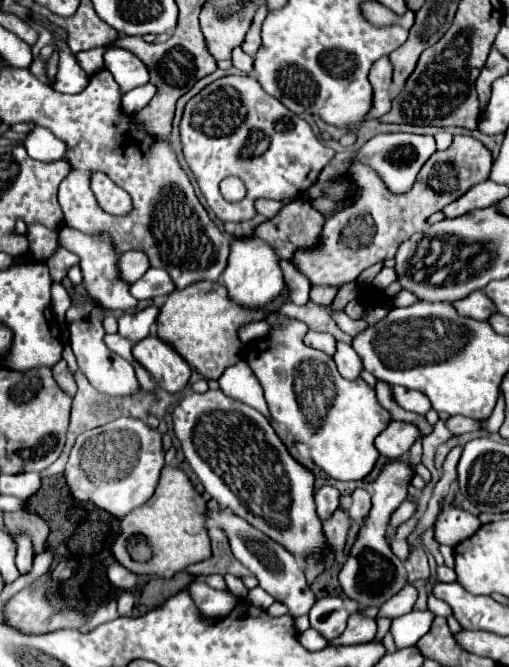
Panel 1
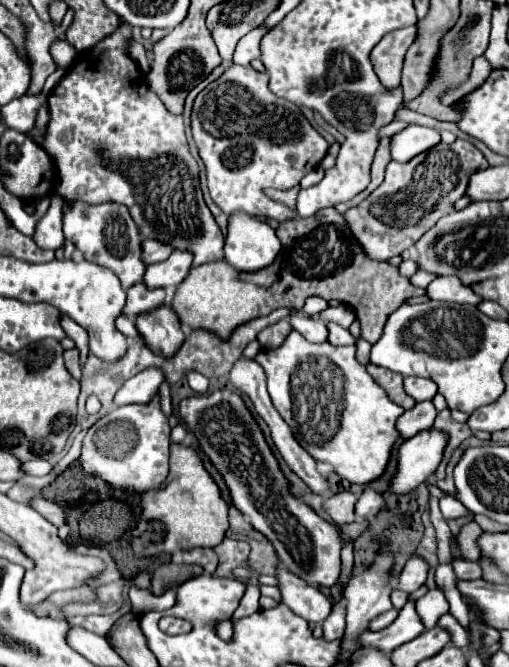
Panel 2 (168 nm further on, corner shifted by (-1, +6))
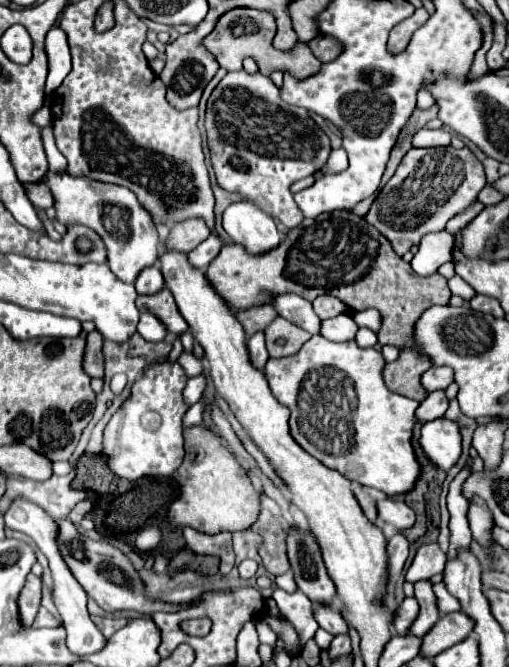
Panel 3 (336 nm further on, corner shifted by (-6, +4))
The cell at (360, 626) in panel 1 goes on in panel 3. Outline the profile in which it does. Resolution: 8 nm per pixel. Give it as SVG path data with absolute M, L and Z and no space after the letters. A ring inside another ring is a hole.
M414 597L404 599L402 605L394 613L394 621L392 621L394 631L396 633L406 633L408 627L412 625L412 621L416 619L416 615L418 615L418 603L416 603L416 599Z

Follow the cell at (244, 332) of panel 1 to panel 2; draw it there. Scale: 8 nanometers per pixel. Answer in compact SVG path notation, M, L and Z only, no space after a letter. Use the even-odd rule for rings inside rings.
M341 303L339 307L329 307L329 309L323 311L319 317L325 319L325 321L335 321L335 323L339 323L339 325L345 327L345 329L349 329L351 323L357 319L355 309L353 309L351 305L345 305L345 303Z

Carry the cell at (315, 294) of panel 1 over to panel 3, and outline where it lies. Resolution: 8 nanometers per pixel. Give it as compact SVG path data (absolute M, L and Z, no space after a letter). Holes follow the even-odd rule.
M332 211L326 215L320 215L316 219L304 219L302 225L294 227L288 231L286 239L272 251L272 255L260 255L260 259L252 259L252 255L244 255L236 243L228 243L222 247L218 257L208 265L206 269L208 283L212 289L226 301L226 305L238 313L244 309L252 309L258 305L270 305L278 293L296 293L304 297L306 301L314 301L318 295L334 295L342 303L346 303L354 311L364 311L364 309L378 309L382 315L382 327L378 331L378 343L380 345L398 345L404 347L402 357L400 357L400 369L384 369L384 383L390 387L390 391L400 393L408 399L414 399L422 403L426 399L426 391L420 385L420 375L430 369L428 359L418 357L412 349L412 323L422 315L432 305L446 305L450 299L450 291L446 285L446 279L442 275L430 275L430 277L420 277L412 271L408 263L404 263L402 257L398 257L390 243L372 227L364 221L364 217L354 215L352 211Z

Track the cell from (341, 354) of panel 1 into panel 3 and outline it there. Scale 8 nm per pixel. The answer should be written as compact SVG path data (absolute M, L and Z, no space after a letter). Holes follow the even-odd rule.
M338 315L322 321L322 337L330 341L352 341L356 337L358 325L350 315Z

